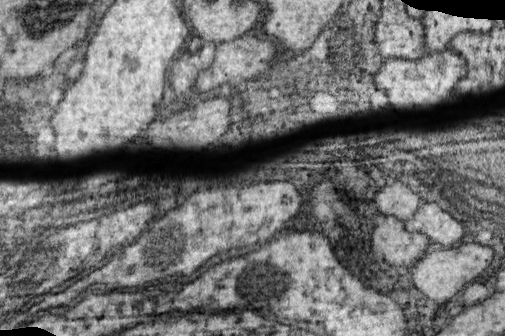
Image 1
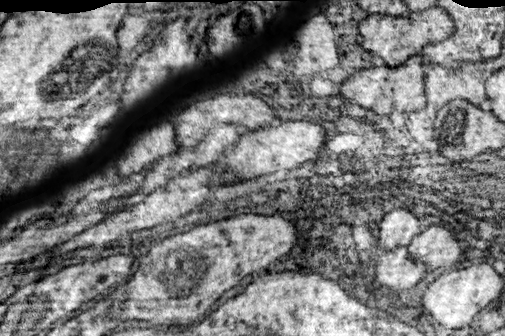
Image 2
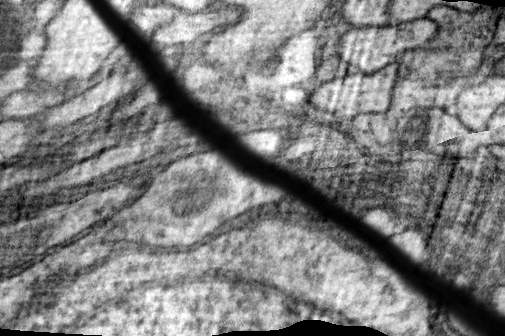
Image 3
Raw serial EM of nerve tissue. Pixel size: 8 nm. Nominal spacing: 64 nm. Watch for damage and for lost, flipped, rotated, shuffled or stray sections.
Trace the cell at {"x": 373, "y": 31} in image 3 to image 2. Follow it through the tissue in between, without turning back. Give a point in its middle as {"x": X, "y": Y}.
{"x": 392, "y": 39}

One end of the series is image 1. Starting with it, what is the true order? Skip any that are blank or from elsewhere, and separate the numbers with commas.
1, 2, 3

